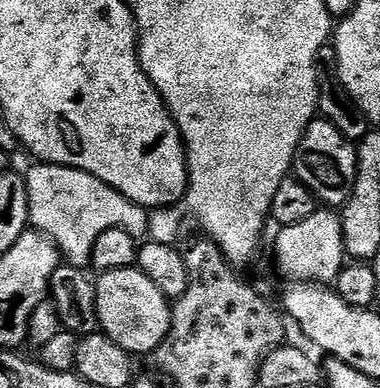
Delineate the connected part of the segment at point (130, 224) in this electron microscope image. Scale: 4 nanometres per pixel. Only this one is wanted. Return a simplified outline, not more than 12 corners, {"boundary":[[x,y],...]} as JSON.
{"boundary":[[84,170],[24,172],[29,227],[70,240],[85,269],[104,230],[174,244],[173,207],[147,211]]}

